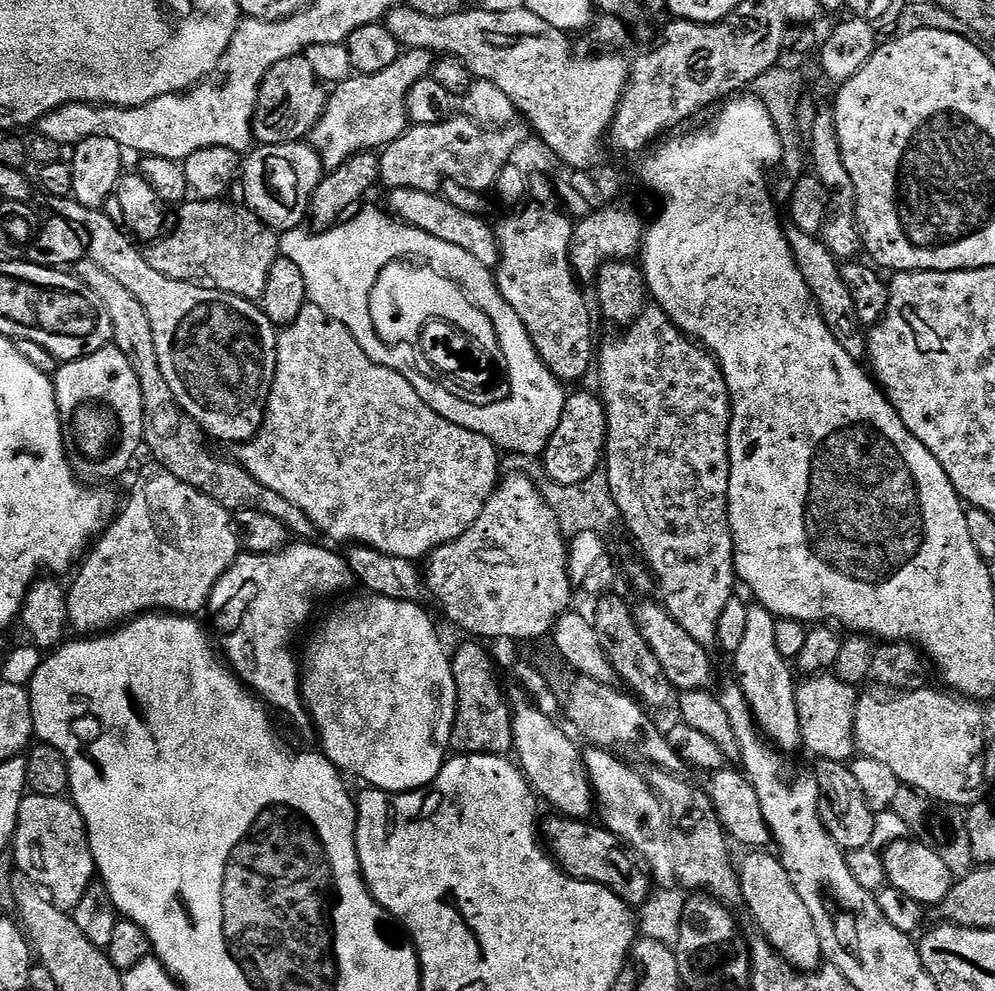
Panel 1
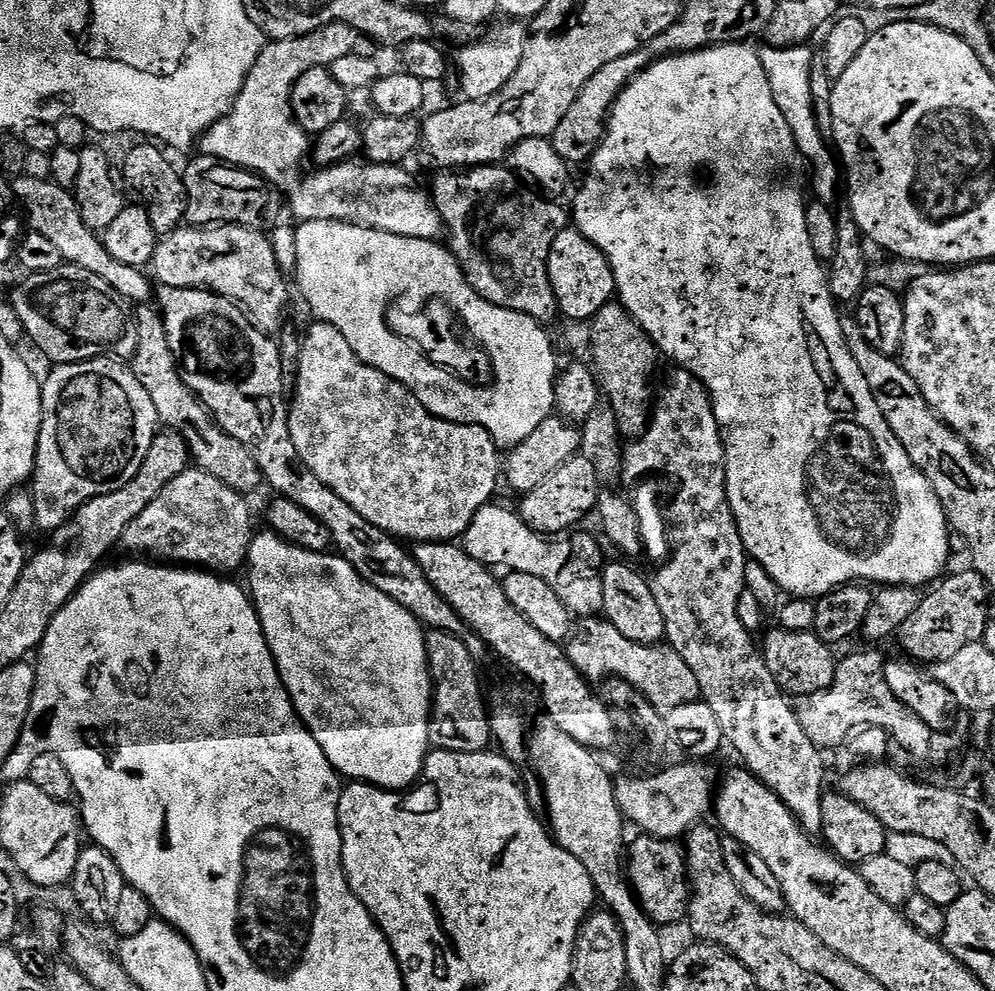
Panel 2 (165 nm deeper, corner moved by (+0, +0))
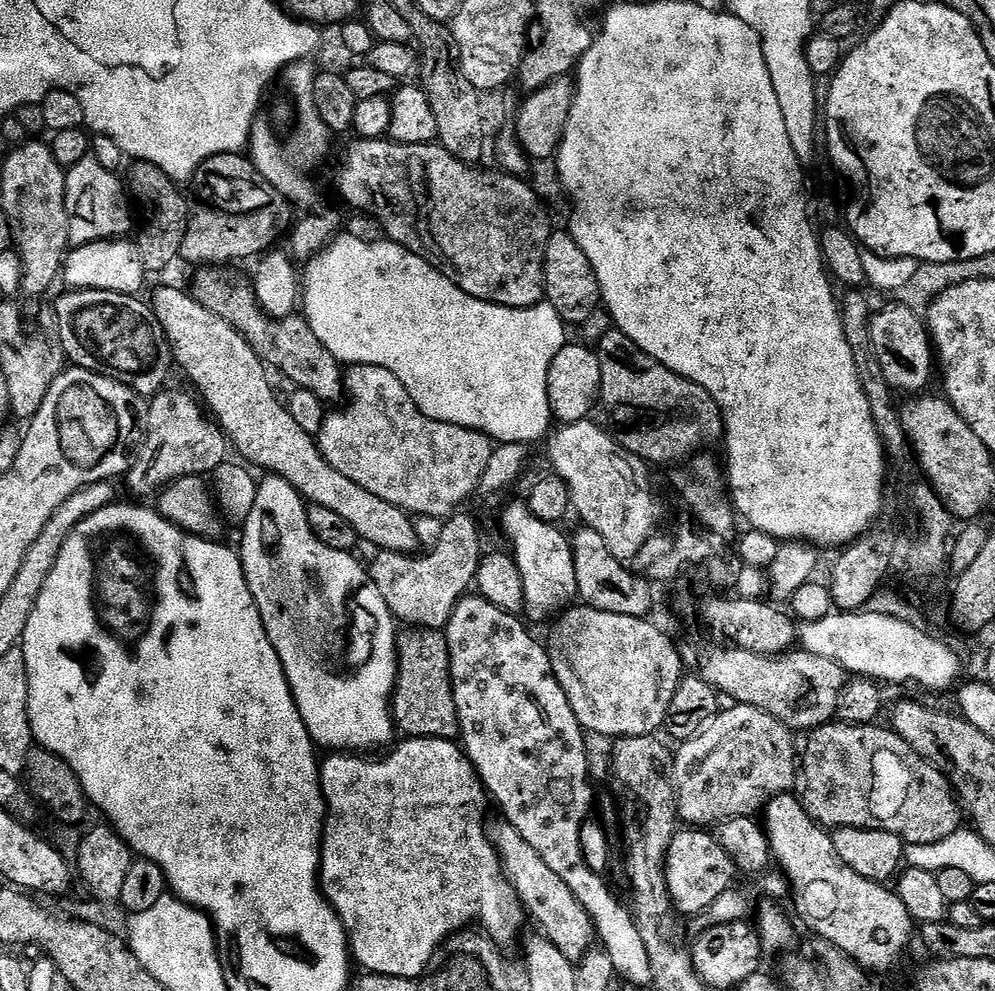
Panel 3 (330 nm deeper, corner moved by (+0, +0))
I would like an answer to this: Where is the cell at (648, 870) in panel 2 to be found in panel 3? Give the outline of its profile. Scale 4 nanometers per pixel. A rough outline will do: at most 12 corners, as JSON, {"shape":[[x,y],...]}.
{"shape":[[678,830],[664,877],[681,917],[706,910],[738,876],[708,830]]}

